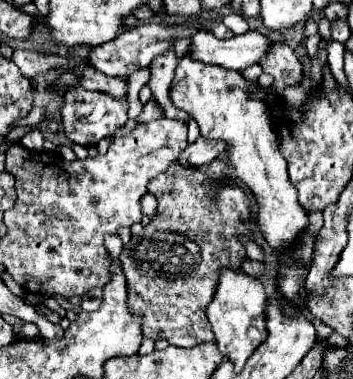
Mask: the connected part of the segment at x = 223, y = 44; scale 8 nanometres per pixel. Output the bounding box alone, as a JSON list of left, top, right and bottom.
[190,31,272,71]

